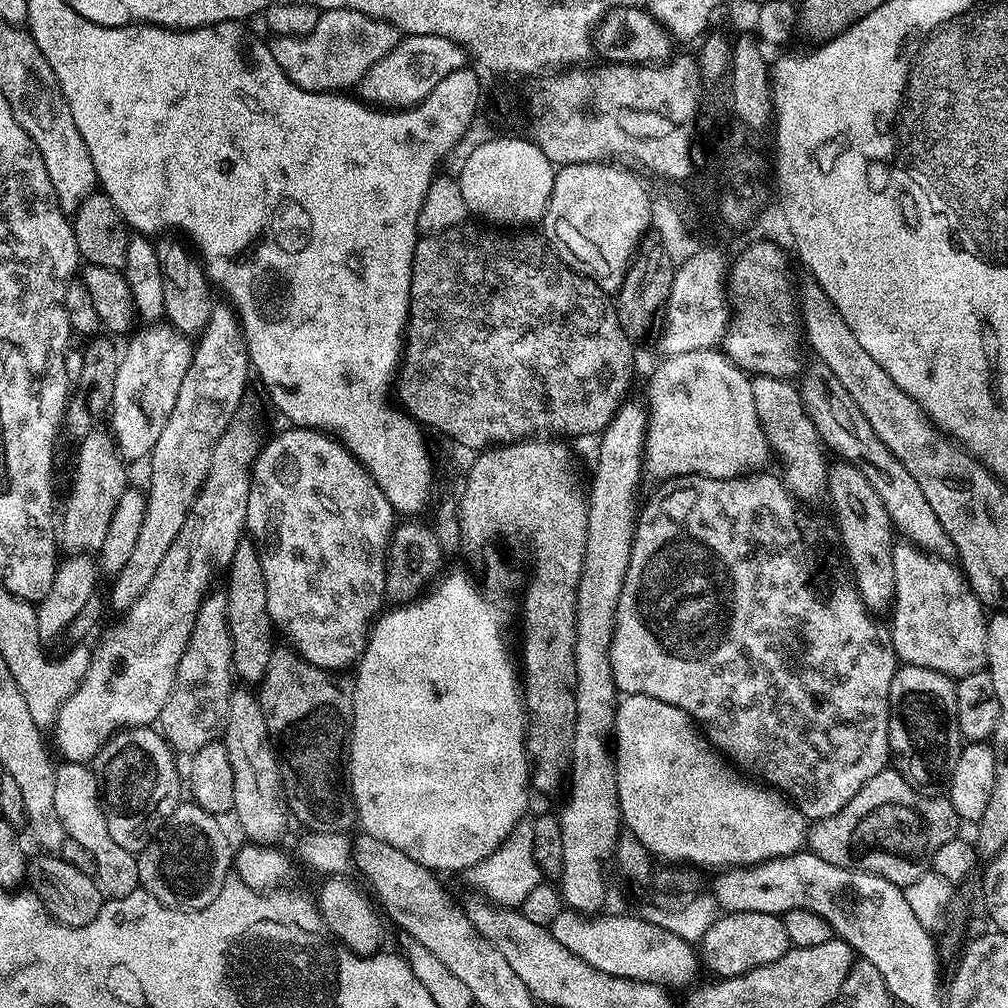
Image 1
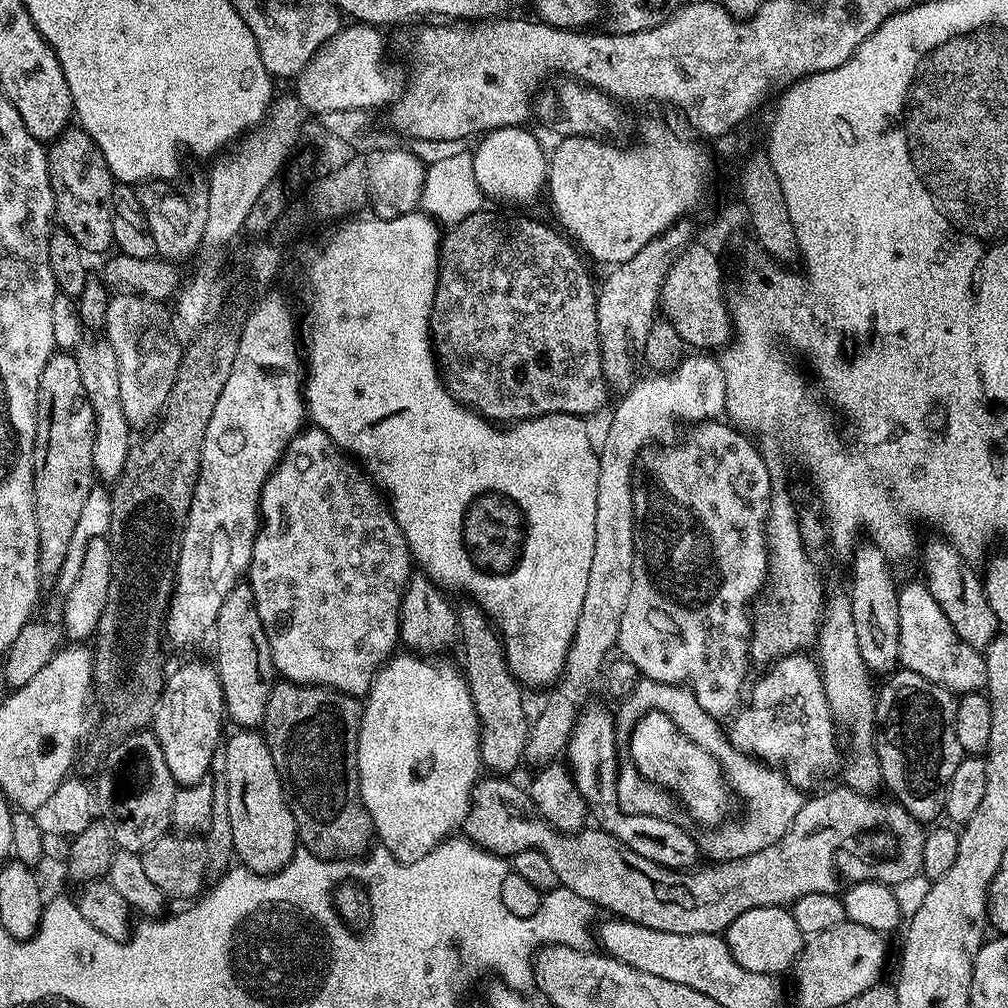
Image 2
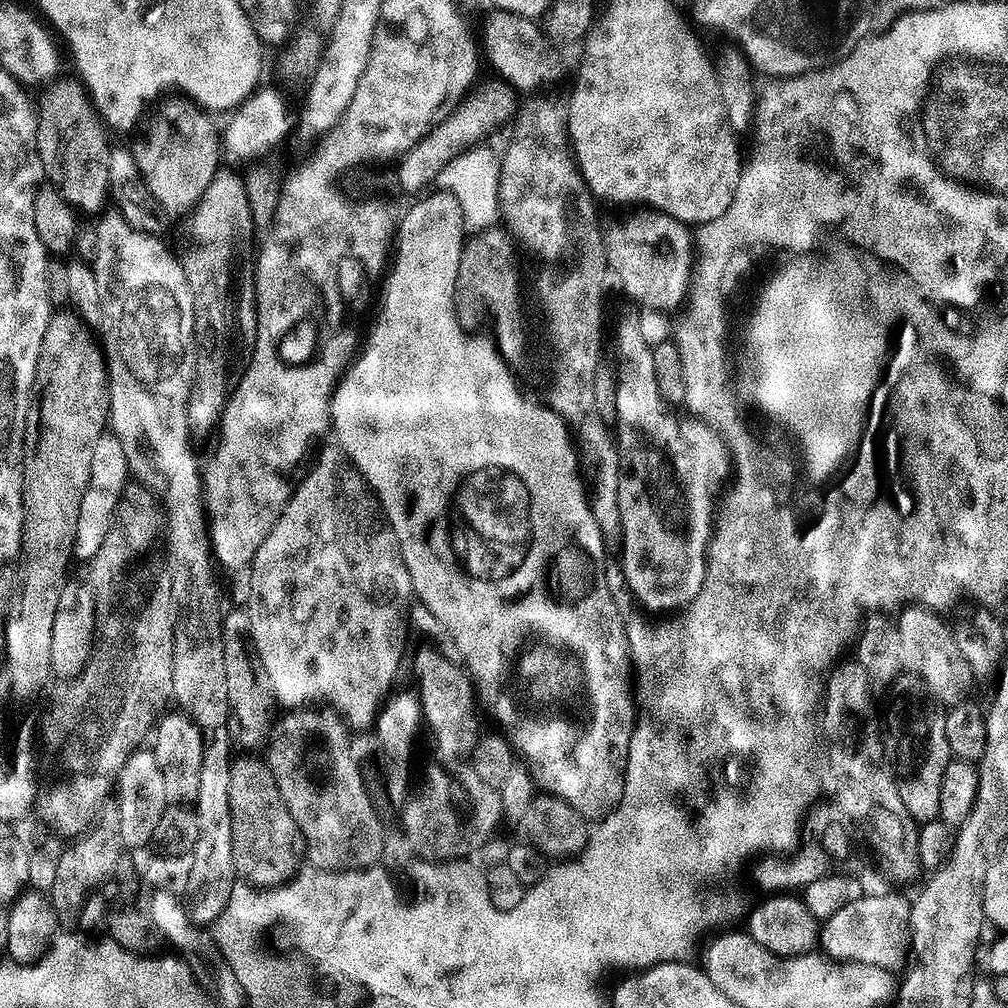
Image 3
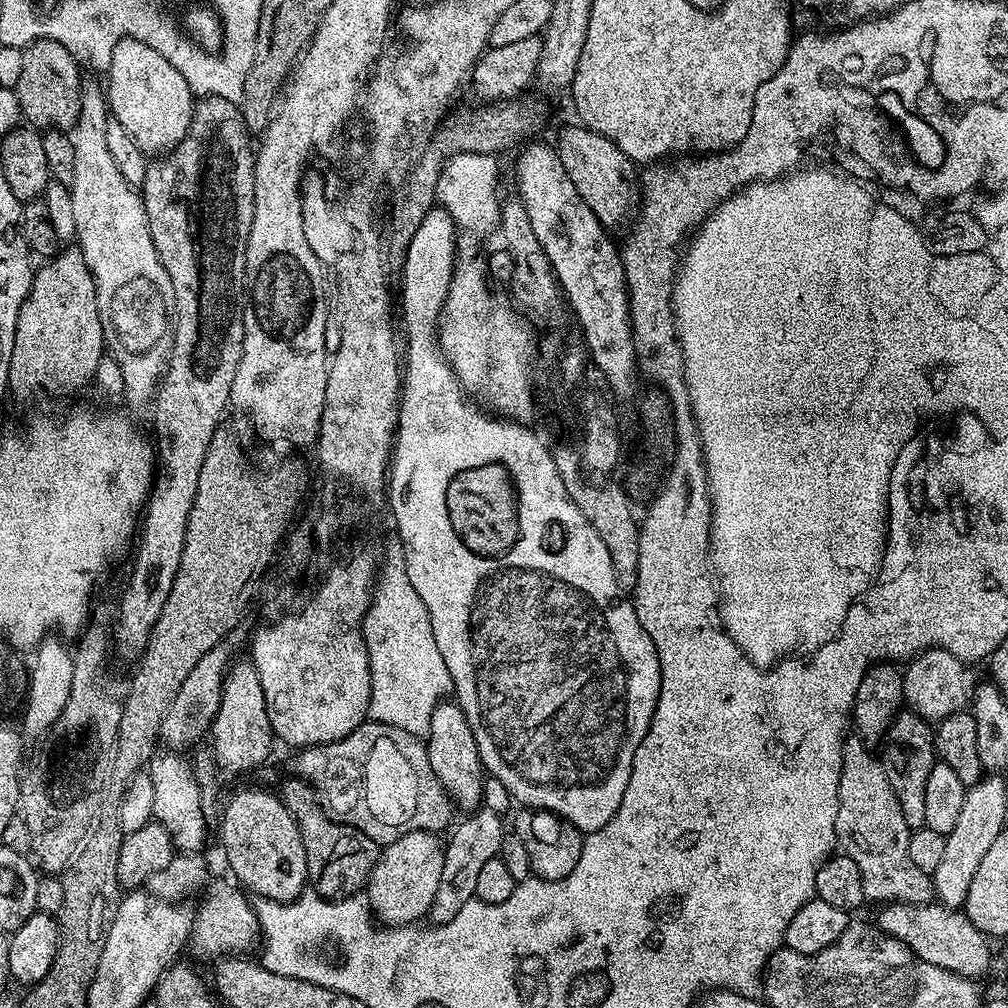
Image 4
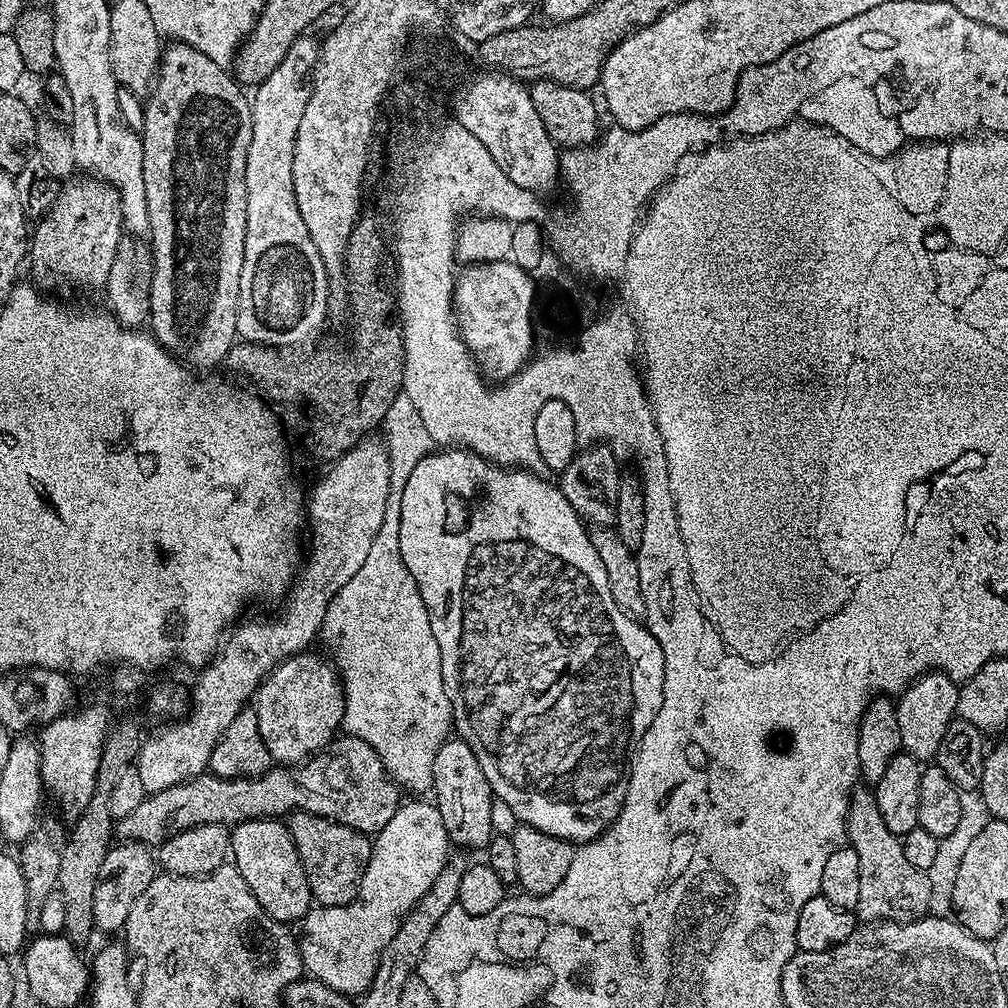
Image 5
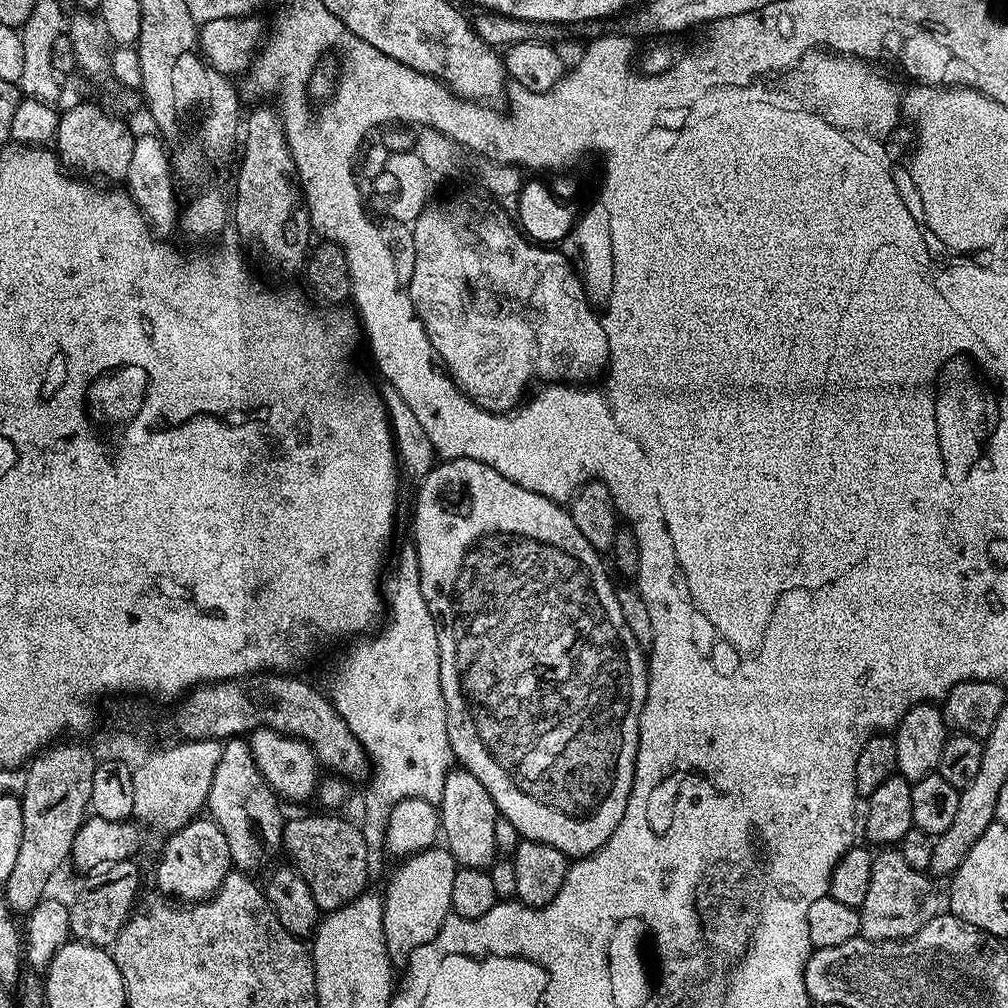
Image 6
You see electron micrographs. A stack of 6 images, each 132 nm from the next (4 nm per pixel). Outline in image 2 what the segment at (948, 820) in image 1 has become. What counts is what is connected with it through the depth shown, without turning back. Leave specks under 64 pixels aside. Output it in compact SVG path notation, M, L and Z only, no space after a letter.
M492 778L488 788L477 787L472 811L466 821L467 835L480 842L488 824L496 828L500 824L500 852L505 858L517 856L522 850L538 850L550 861L554 874L558 874L560 887L586 898L597 909L605 908L613 917L629 920L646 926L650 930L662 930L666 934L710 934L723 933L746 910L791 906L802 894L831 892L840 894L853 884L878 882L894 885L914 878L922 872L922 850L926 828L921 821L912 817L901 804L891 798L876 800L875 795L864 796L853 788L842 786L838 792L824 792L821 796L809 795L804 805L794 814L794 822L770 846L737 860L713 863L712 868L700 866L692 870L663 868L642 854L634 854L627 846L612 835L611 831L585 827L582 832L560 832L534 806L523 787L511 784L508 778Z

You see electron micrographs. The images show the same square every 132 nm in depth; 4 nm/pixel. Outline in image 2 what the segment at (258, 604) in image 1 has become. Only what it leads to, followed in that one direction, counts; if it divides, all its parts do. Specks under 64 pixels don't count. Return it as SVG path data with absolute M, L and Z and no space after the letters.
M247 582L236 584L226 594L222 610L218 610L214 637L216 636L216 659L214 665L224 691L224 711L227 719L236 723L240 730L256 730L263 725L266 702L270 690L277 683L278 673L262 618L258 618L258 606L254 602L254 590Z

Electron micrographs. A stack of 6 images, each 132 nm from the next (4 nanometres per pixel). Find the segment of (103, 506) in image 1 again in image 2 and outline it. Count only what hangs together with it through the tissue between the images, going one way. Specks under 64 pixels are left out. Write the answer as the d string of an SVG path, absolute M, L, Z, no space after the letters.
M100 338L100 340L82 339L76 345L74 355L78 362L78 370L82 370L84 375L84 385L92 400L92 409L96 419L96 433L94 434L96 475L101 481L115 482L120 479L122 470L126 466L126 454L134 443L133 429L122 410L122 398L118 386L118 358L107 338Z

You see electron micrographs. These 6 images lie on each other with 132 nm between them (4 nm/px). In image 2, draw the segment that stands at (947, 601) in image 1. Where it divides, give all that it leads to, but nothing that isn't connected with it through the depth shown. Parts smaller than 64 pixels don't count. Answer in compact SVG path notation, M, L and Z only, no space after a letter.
M927 583L908 584L898 591L898 650L900 651L899 667L906 672L922 674L930 682L942 686L953 694L966 692L984 692L988 686L988 671L986 670L986 656L981 649L966 646L962 638L954 632L946 614L942 614L942 606L934 602L934 594L930 594Z

